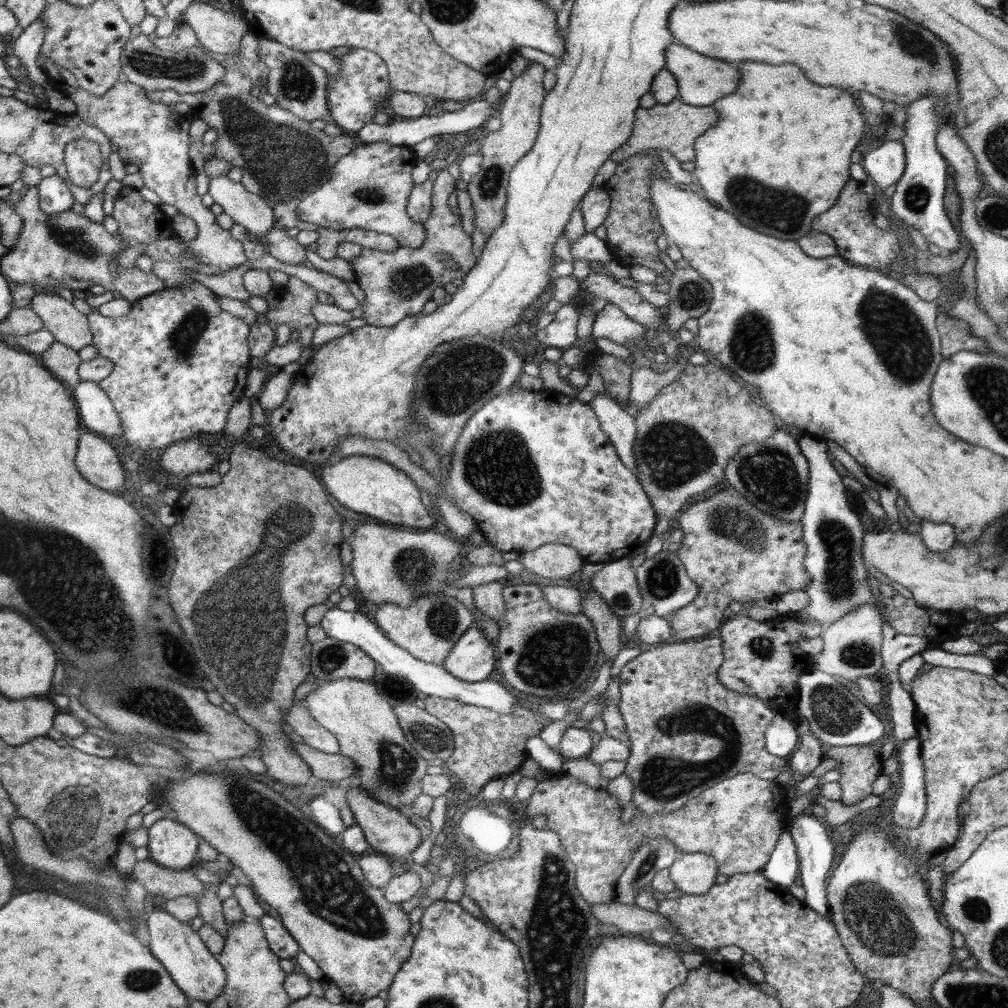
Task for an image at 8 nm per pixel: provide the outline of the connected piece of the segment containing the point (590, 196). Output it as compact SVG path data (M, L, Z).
M602 186L590 187L581 198L580 208L584 219L585 231L594 232L606 220L611 198Z

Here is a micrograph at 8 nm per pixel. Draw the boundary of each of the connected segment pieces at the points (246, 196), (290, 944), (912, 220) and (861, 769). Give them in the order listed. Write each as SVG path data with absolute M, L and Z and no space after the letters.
M225 176L210 178L208 194L250 237L264 239L270 228L277 223L274 212L262 197L248 191L241 182Z
M266 913L260 918L262 929L266 933L266 939L271 952L276 954L278 958L293 959L295 958L299 945L293 940L293 936L288 929L282 925L279 917L272 917Z
M922 96L906 106L907 122L900 142L905 148L905 170L896 184L893 196L887 201L886 209L896 214L904 224L918 230L926 242L938 246L943 254L954 254L962 242L956 228L944 209L944 192L948 180L948 164L936 148L936 134L940 114L936 110L934 96Z
M871 745L856 747L825 747L824 758L834 758L840 762L836 769L841 778L838 781L842 787L842 803L856 805L866 796L872 794L872 784L882 771L883 760L878 750Z

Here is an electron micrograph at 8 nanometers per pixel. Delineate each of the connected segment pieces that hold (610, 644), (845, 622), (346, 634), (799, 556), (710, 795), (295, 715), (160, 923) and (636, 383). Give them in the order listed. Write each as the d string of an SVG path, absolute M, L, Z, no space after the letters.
M602 562L584 563L575 578L578 579L578 589L582 596L581 613L591 620L597 634L599 649L606 655L606 660L614 662L618 651L625 646L622 643L622 618L614 614L590 581L602 565Z
M860 606L856 611L848 612L838 622L822 628L819 637L823 640L823 647L820 653L812 657L814 668L852 681L861 676L876 676L883 668L882 623L885 620L883 613L878 607Z
M339 608L328 610L322 617L320 626L322 626L328 637L334 637L358 646L372 660L381 664L387 674L396 674L396 676L402 676L402 678L410 680L420 690L422 697L439 696L440 698L457 700L458 702L464 702L464 704L489 708L494 712L498 712L498 714L510 714L514 710L514 706L522 705L520 699L500 682L488 679L480 682L464 682L464 680L458 680L455 676L452 676L448 670L444 670L442 665L427 663L414 658L404 648L396 646L376 624L359 611L344 612Z
M720 490L712 494L708 500L700 500L690 504L683 514L678 514L680 528L683 529L683 539L678 546L677 555L680 557L687 575L697 584L698 594L694 600L679 610L674 611L668 622L676 638L698 640L713 633L722 624L722 616L727 607L738 608L743 603L759 602L760 599L774 599L786 592L804 590L810 583L810 576L804 568L806 544L802 534L802 522L778 522L774 516L770 518L760 514L752 504L740 498L736 492Z
M528 756L519 771L522 776L537 780L526 810L528 820L546 815L546 830L560 836L562 847L575 865L576 888L590 904L610 904L615 900L616 882L641 844L652 838L672 840L680 854L703 852L714 856L717 872L730 878L737 873L762 872L781 835L789 828L787 788L776 780L764 780L751 772L720 781L683 808L665 816L646 817L638 811L632 823L622 824L622 808L616 796L605 789L590 788L582 780L561 771L549 773Z
M301 700L292 706L288 714L284 716L284 722L290 725L298 736L302 736L304 744L325 753L339 752L339 742L336 736L312 718L312 714L306 708L306 700Z
M153 905L149 908L146 924L150 933L150 953L164 965L176 986L186 996L208 1004L216 999L218 993L224 992L226 972L217 957L208 951L198 931L192 929L191 923L179 921L172 913Z
M688 362L675 363L666 368L664 373L656 373L649 365L634 368L629 395L630 408L640 410L647 406L664 386L673 384L678 376L688 367Z

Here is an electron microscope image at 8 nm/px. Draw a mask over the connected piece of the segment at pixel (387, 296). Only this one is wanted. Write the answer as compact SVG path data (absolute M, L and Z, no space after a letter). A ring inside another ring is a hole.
M447 168L437 171L437 175L436 180L433 181L432 211L430 211L430 217L423 224L426 229L424 244L420 248L400 247L396 252L380 252L380 250L370 250L370 248L362 247L360 256L354 258L354 262L350 262L354 280L365 294L365 298L360 305L363 310L362 319L366 321L367 325L392 327L408 316L421 314L424 304L432 299L432 292L438 286L443 287L448 282L456 280L456 278L463 279L470 272L470 268L474 268L476 257L472 251L472 238L464 232L461 220L448 206L448 198L456 189L455 180ZM452 260L458 263L456 270L452 270L450 267Z

